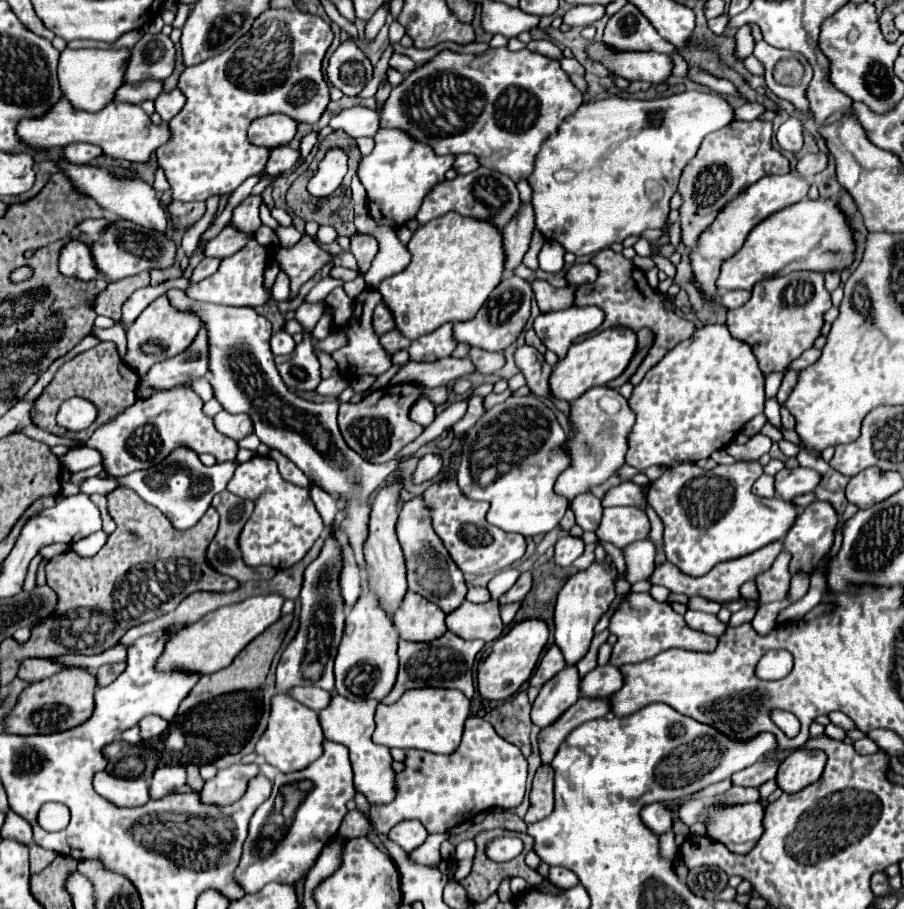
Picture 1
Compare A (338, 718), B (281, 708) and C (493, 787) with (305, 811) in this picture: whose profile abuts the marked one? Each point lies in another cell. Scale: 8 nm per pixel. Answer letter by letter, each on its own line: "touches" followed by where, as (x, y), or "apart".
A: touches (348, 758)
B: touches (308, 765)
C: touches (341, 824)

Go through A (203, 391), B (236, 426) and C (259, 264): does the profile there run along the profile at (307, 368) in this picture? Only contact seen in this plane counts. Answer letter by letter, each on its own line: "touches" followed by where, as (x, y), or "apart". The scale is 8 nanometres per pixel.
A: apart
B: apart
C: apart

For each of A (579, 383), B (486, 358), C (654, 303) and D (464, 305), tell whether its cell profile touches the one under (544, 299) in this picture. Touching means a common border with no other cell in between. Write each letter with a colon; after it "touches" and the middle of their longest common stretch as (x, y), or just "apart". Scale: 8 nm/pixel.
A: apart
B: apart
C: touches (573, 297)
D: apart

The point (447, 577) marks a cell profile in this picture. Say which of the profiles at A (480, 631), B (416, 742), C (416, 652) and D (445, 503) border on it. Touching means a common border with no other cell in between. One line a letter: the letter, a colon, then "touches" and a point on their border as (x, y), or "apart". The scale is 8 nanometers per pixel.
A: touches (455, 608)
B: apart
C: apart
D: touches (439, 537)

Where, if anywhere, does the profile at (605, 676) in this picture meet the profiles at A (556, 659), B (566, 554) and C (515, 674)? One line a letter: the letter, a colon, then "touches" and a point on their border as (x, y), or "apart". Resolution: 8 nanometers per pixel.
A: apart
B: apart
C: apart

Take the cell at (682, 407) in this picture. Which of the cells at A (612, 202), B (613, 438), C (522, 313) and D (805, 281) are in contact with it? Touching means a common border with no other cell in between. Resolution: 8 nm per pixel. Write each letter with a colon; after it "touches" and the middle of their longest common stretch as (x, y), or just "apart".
A: apart
B: touches (630, 429)
C: apart
D: touches (748, 348)

